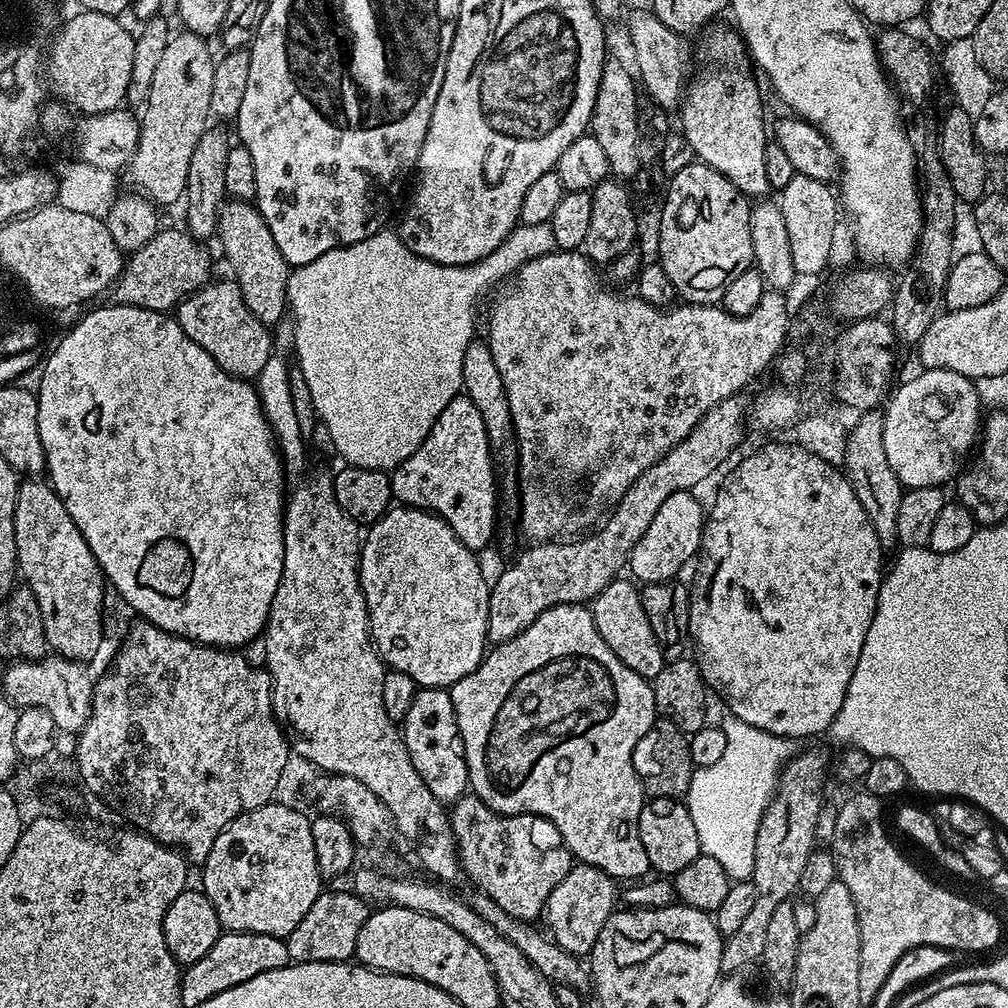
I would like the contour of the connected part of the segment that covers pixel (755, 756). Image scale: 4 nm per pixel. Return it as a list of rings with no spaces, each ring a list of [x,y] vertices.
[[[728,714],[718,727],[726,734],[726,751],[714,766],[696,768],[690,778],[686,803],[703,855],[714,858],[726,870],[729,881],[751,880],[754,846],[762,814],[768,809],[780,773],[794,755],[793,741],[758,730],[742,718]]]

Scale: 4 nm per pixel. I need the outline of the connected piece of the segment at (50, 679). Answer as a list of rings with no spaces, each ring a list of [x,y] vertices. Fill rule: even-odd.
[[[49,654],[41,660],[17,660],[9,663],[4,672],[2,689],[17,709],[40,707],[54,718],[59,731],[78,734],[86,726],[92,713],[94,676],[79,660]]]

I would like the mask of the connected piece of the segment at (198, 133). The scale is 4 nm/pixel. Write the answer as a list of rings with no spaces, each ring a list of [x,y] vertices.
[[[180,30],[175,36],[176,33],[169,39],[166,50],[162,50],[162,59],[154,69],[154,82],[150,82],[148,102],[139,117],[140,141],[126,169],[129,182],[136,187],[133,189],[157,206],[172,204],[175,200],[177,203],[184,195],[190,158],[194,155],[194,148],[198,146],[198,138],[202,138],[202,134],[210,126],[210,94],[214,90],[216,60],[208,49],[209,41],[196,32],[187,30]]]

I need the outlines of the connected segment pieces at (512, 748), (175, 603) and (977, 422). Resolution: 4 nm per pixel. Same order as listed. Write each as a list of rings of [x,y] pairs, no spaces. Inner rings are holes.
[[[559,604],[553,608],[547,608],[516,637],[504,643],[497,643],[485,655],[484,661],[470,674],[466,674],[466,678],[452,685],[450,691],[460,731],[460,742],[464,745],[468,782],[471,791],[483,804],[490,806],[501,816],[527,814],[546,818],[560,831],[565,846],[579,863],[594,866],[617,881],[636,882],[649,875],[646,850],[642,850],[642,838],[638,834],[638,818],[646,803],[646,793],[644,783],[634,770],[632,751],[634,746],[638,746],[638,738],[642,738],[642,734],[646,734],[646,730],[650,730],[652,723],[658,719],[654,694],[651,683],[634,674],[634,670],[630,670],[630,666],[622,663],[614,654],[614,650],[610,650],[610,646],[602,642],[602,634],[598,634],[598,626],[594,626],[592,613],[585,605]]]
[[[112,302],[109,305],[109,308],[96,308],[93,312],[86,313],[57,342],[56,349],[49,356],[47,353],[46,359],[43,361],[42,369],[44,368],[44,373],[40,376],[40,388],[38,387],[36,392],[36,401],[38,402],[38,434],[42,438],[42,446],[44,447],[46,479],[58,494],[58,498],[62,498],[67,512],[70,513],[70,518],[74,518],[74,526],[78,526],[78,530],[82,530],[82,538],[86,538],[94,558],[100,563],[100,571],[104,573],[105,581],[111,587],[112,584],[116,587],[117,594],[136,611],[135,615],[139,619],[150,621],[151,624],[158,626],[164,632],[181,636],[187,640],[193,640],[195,644],[211,644],[215,647],[229,650],[243,649],[253,643],[263,633],[268,624],[270,606],[274,602],[274,594],[278,594],[278,586],[282,578],[282,562],[284,561],[284,510],[286,507],[284,480],[286,481],[286,473],[278,441],[272,435],[272,428],[268,424],[268,420],[264,416],[264,408],[260,404],[260,393],[249,381],[239,380],[237,376],[231,376],[229,372],[222,370],[218,366],[218,362],[214,362],[214,358],[210,358],[210,354],[206,354],[206,350],[202,350],[202,346],[198,346],[198,342],[190,339],[186,334],[186,330],[182,330],[180,323],[171,315],[155,312],[154,310],[146,310],[145,308],[135,308],[132,304]]]
[[[930,368],[919,374],[921,376],[906,381],[896,393],[893,391],[883,409],[882,442],[886,442],[886,458],[890,462],[890,470],[894,470],[905,489],[922,486],[938,488],[947,485],[947,480],[949,479],[949,483],[961,471],[966,457],[977,443],[978,433],[982,427],[982,405],[973,381],[945,368]]]

